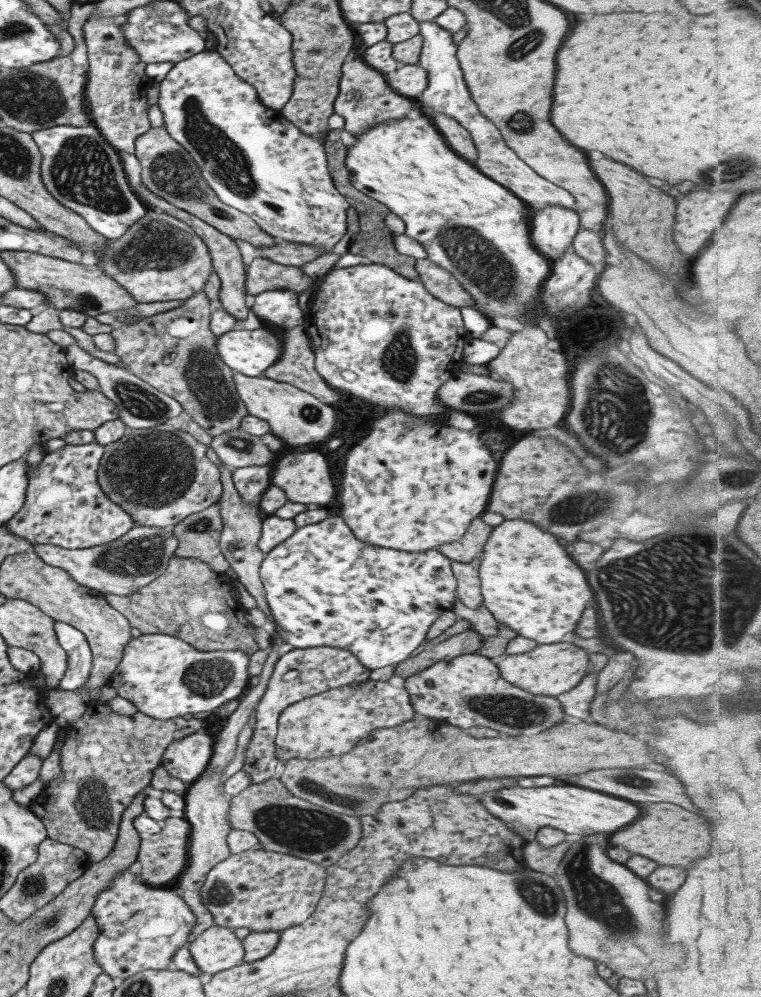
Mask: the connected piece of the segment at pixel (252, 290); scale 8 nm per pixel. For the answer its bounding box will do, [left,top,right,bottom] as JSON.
[245,257,315,296]

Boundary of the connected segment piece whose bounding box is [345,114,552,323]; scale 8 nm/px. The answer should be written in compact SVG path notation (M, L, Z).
M422 114L419 118L404 117L393 121L384 121L372 126L370 130L366 130L366 134L360 134L356 137L356 144L348 148L345 158L346 168L351 174L351 183L367 197L380 202L390 213L394 213L404 221L406 226L405 234L417 240L426 249L428 258L435 262L438 266L449 270L455 279L466 289L471 297L475 300L476 308L482 311L492 322L494 316L507 316L518 319L525 323L528 315L543 314L543 308L540 304L540 292L543 282L548 278L551 272L551 261L548 260L540 251L538 251L531 242L530 238L530 218L529 208L518 198L513 192L510 192L505 186L492 182L490 178L486 178L482 172L478 172L476 168L472 168L472 164L468 164L466 160L462 160L458 153L450 150L444 142L443 136L437 132L430 118L426 114Z

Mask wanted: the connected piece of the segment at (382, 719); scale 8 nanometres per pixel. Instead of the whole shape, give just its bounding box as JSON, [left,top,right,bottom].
[275,680,414,763]

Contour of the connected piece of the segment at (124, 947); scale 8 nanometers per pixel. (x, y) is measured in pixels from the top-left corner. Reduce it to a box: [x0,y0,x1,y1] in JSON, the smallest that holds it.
[90,869,195,978]

